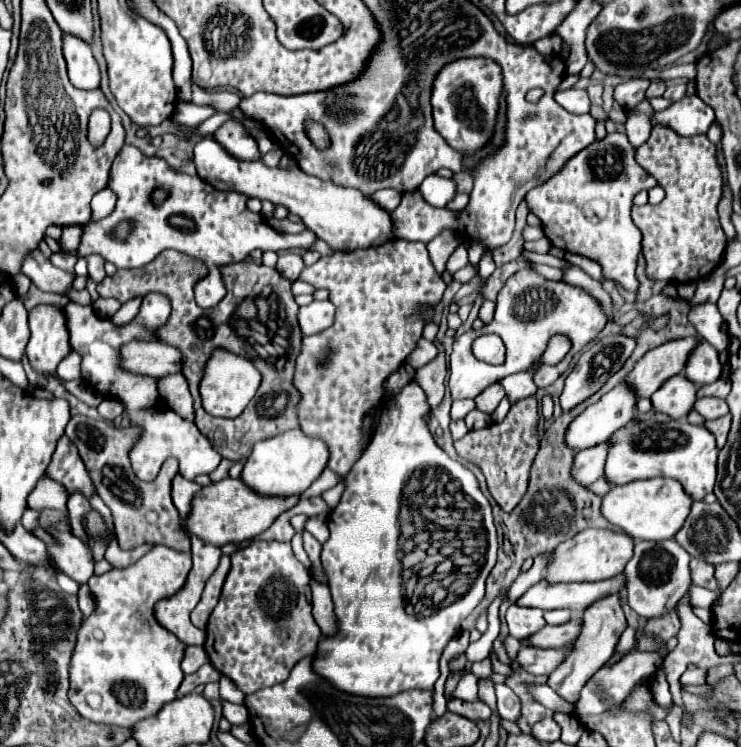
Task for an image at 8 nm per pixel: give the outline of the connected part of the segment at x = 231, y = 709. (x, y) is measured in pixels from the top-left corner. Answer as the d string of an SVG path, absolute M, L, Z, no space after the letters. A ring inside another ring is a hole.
M222 700L222 706L224 706L224 718L232 726L240 726L240 724L248 722L248 710L242 704L232 704L232 702Z

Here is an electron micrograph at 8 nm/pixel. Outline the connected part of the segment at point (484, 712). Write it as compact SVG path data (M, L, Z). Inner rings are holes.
M478 698L474 702L466 702L466 700L448 700L448 710L456 712L460 716L466 716L470 720L488 720L492 710Z

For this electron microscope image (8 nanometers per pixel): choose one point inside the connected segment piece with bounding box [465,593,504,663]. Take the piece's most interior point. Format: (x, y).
(476, 651)

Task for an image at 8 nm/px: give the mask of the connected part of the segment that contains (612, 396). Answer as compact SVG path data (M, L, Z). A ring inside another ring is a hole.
M620 382L614 390L610 390L608 394L604 394L596 404L588 406L568 428L566 432L566 442L570 448L574 450L584 450L584 448L590 448L590 446L596 446L604 440L608 440L616 430L624 428L628 422L634 420L634 414L636 414L636 402L638 402L638 396L636 392L632 390L632 386L628 386L626 382Z

